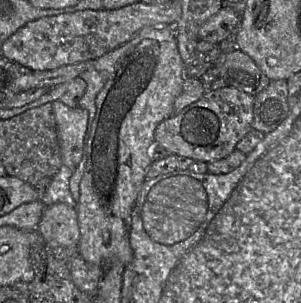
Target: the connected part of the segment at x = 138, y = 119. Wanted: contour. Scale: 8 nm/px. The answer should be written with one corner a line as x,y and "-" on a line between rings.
145,27
128,42
94,60
48,71
24,69
16,80
16,92
68,83
82,72
93,69
104,76
105,85
96,97
96,113
87,142
87,161
80,181
80,195
76,205
80,230
77,252
85,261
97,266
113,262
127,266
133,260
129,239
132,210
152,162
150,150
155,144
154,132
162,121
174,115
174,102
181,94
186,79
185,64
178,50
174,27

